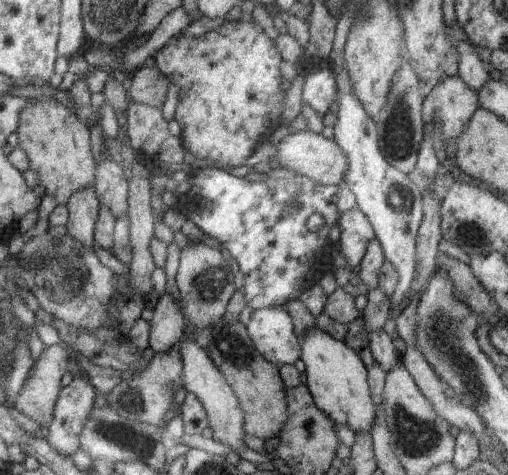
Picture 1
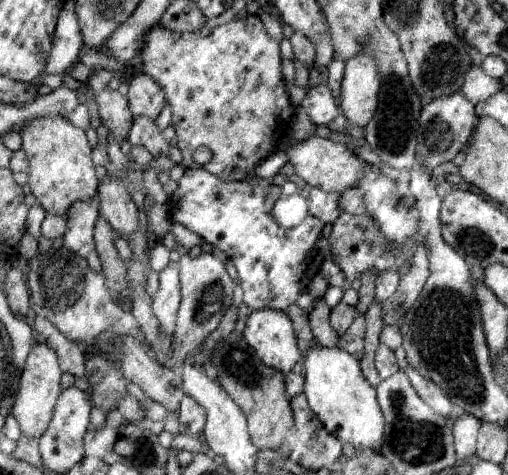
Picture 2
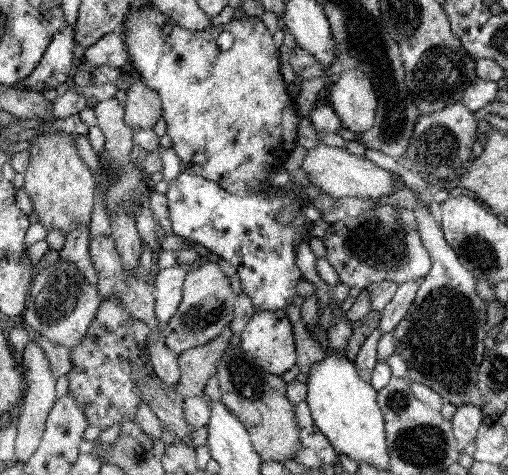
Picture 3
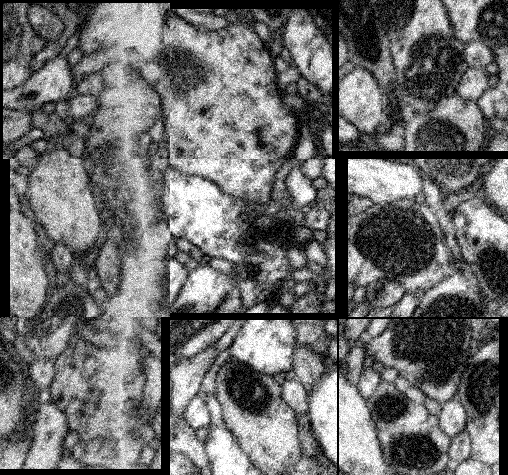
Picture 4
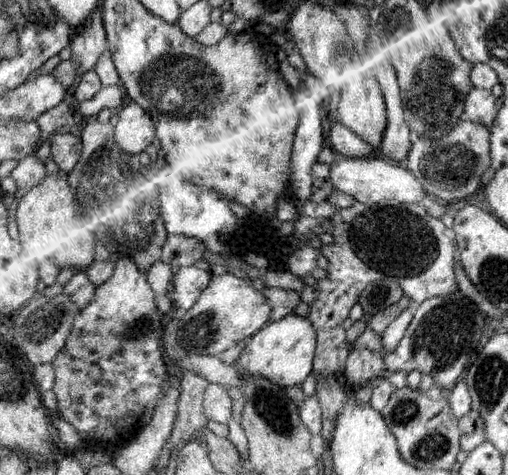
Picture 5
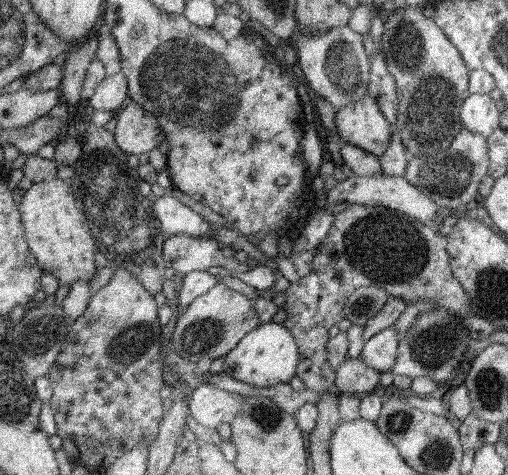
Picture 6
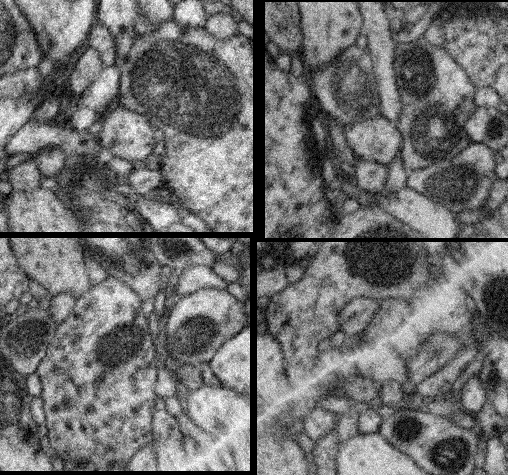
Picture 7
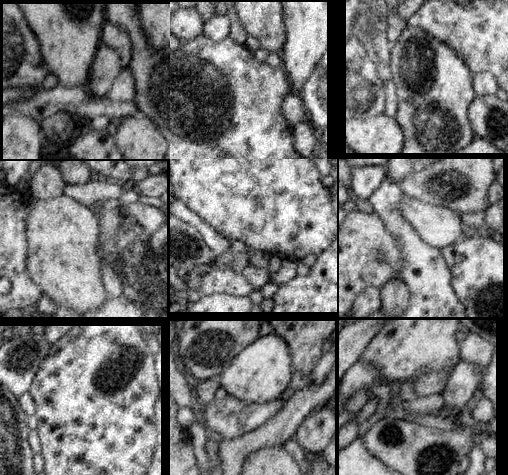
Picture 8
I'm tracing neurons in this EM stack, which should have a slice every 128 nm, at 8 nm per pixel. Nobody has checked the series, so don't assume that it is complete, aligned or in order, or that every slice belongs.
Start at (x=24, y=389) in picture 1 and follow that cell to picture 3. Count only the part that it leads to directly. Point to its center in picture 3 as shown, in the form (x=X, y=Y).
(x=41, y=396)

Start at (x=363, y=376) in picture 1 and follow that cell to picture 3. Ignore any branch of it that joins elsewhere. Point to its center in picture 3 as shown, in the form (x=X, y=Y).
(x=348, y=411)

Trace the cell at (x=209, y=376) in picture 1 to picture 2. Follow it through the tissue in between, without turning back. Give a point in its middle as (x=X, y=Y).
(x=227, y=433)

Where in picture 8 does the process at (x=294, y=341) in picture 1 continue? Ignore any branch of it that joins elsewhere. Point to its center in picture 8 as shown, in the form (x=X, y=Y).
(x=259, y=374)

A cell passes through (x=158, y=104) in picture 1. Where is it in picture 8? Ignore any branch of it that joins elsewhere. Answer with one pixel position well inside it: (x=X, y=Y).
(x=142, y=144)

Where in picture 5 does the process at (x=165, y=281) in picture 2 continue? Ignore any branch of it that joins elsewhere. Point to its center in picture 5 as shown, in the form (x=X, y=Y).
(x=191, y=281)

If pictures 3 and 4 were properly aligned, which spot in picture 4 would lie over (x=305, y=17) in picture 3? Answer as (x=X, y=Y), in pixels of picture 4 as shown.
(x=299, y=26)

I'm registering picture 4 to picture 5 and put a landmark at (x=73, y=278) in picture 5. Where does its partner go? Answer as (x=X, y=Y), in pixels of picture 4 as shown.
(x=85, y=282)

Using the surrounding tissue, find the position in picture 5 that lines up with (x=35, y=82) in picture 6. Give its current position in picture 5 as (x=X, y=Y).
(x=36, y=85)

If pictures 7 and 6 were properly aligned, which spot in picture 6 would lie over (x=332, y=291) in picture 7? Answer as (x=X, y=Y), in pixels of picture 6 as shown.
(x=342, y=284)

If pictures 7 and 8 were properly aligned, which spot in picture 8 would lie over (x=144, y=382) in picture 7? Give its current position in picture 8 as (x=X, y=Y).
(x=145, y=395)

